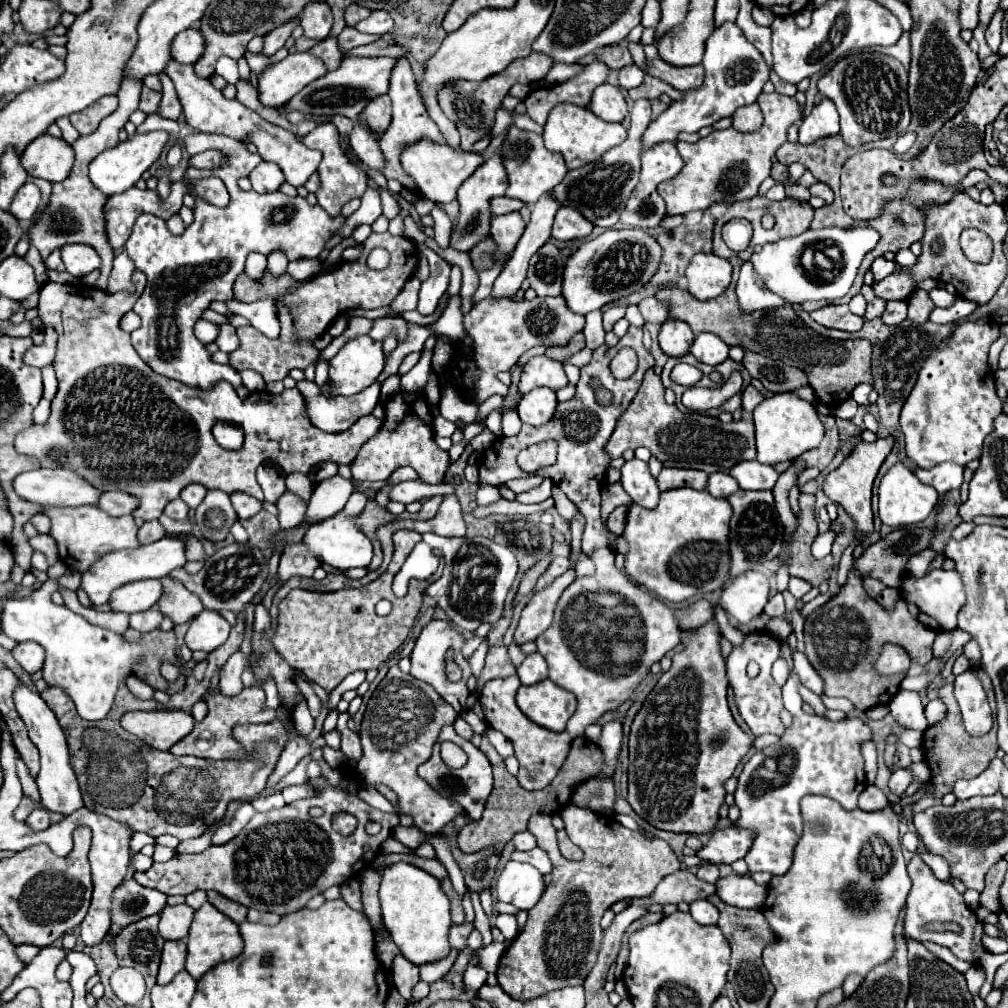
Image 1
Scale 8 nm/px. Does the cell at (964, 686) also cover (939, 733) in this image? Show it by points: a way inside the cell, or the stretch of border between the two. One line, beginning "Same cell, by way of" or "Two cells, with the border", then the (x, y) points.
Two cells, with the border (954, 682), (953, 693), (960, 705), (966, 732), (970, 736), (982, 737), (991, 730)

